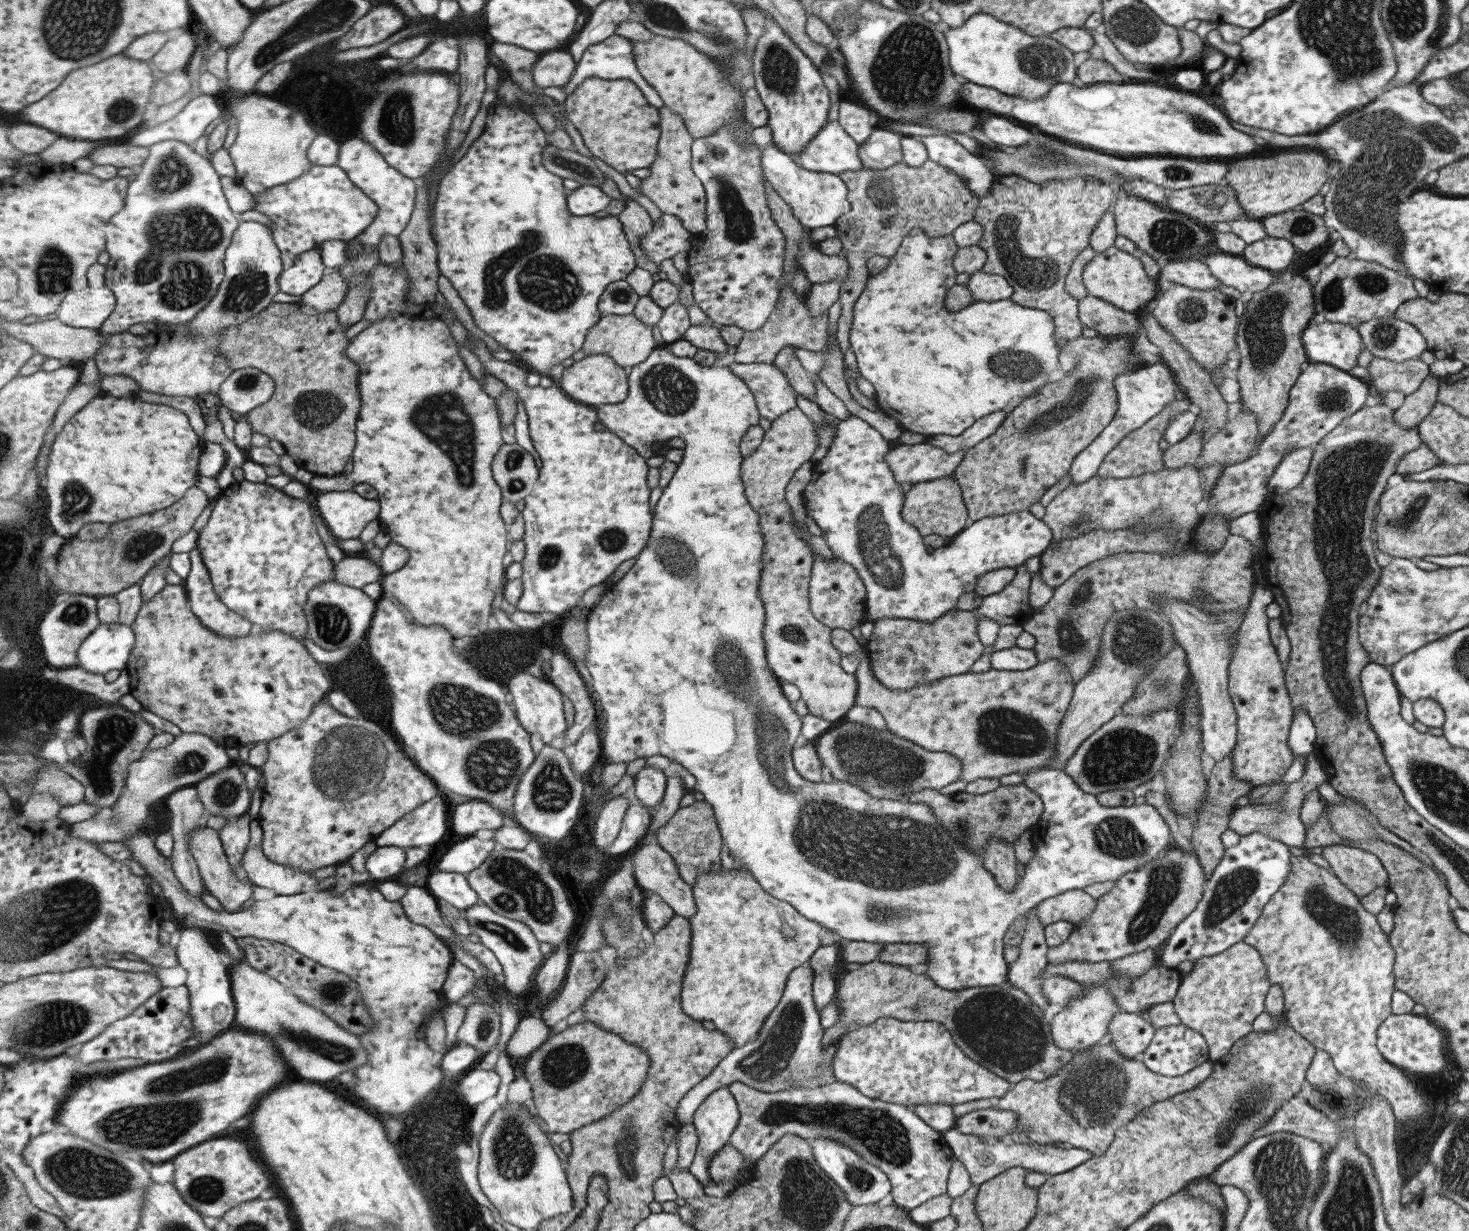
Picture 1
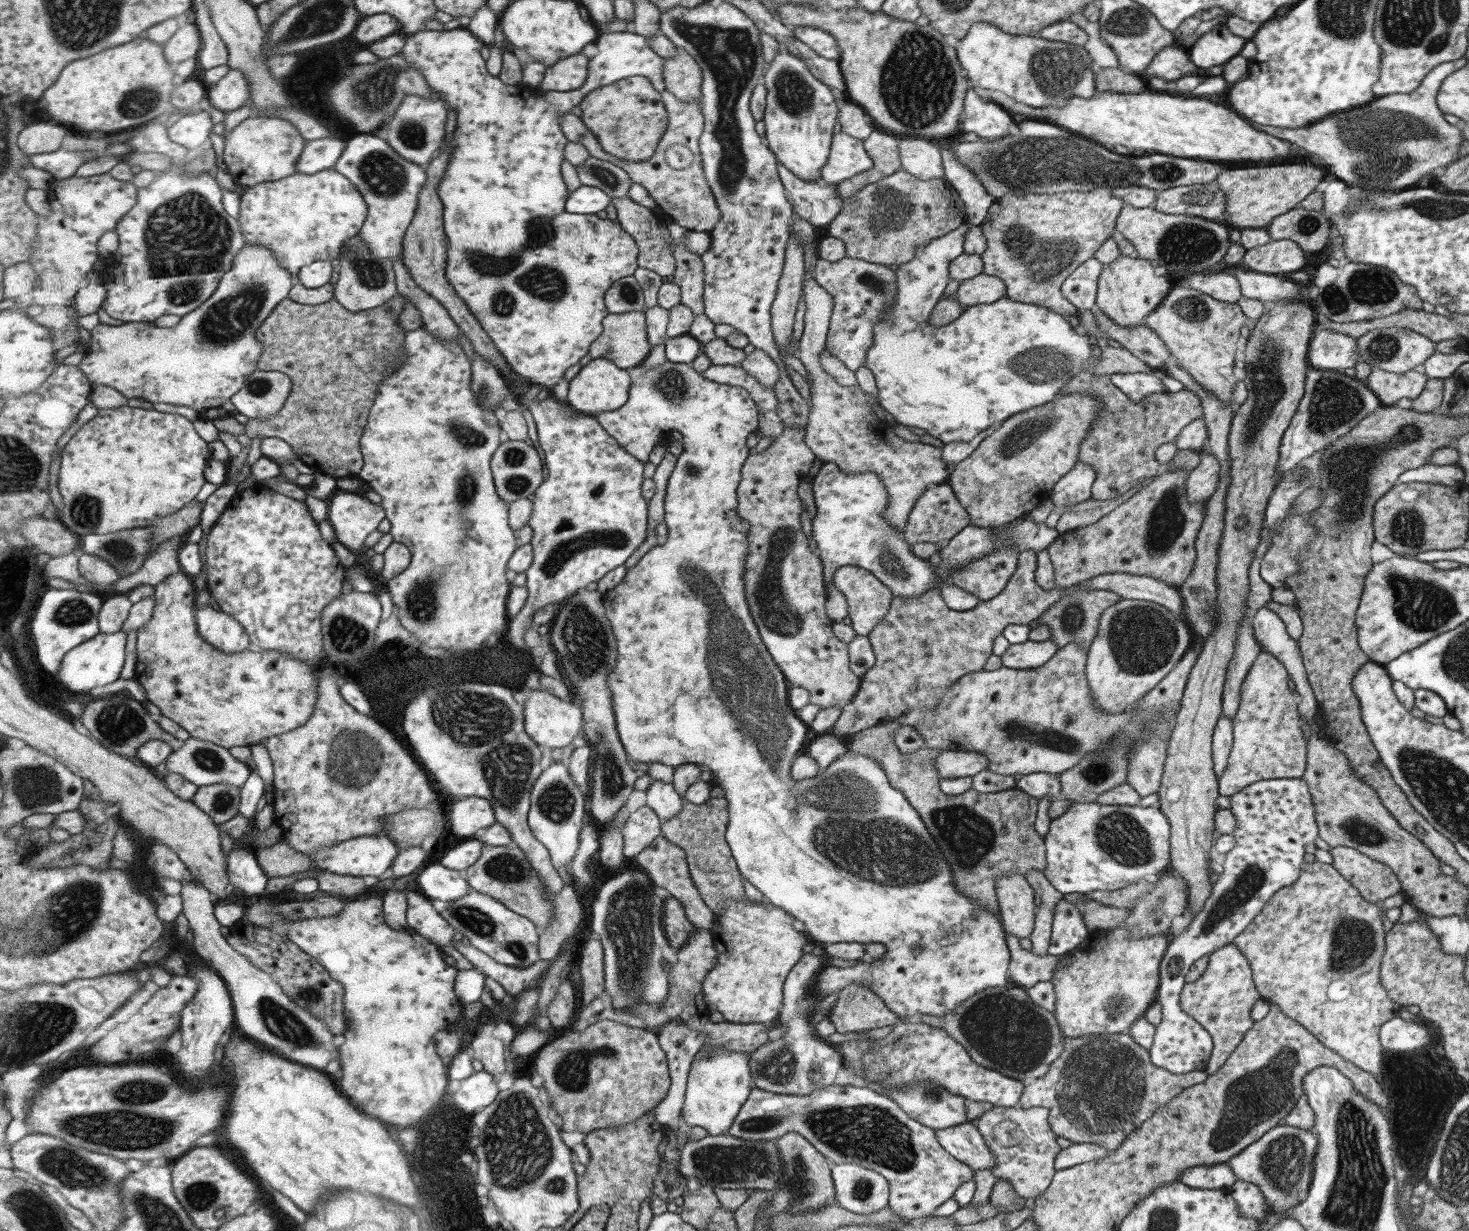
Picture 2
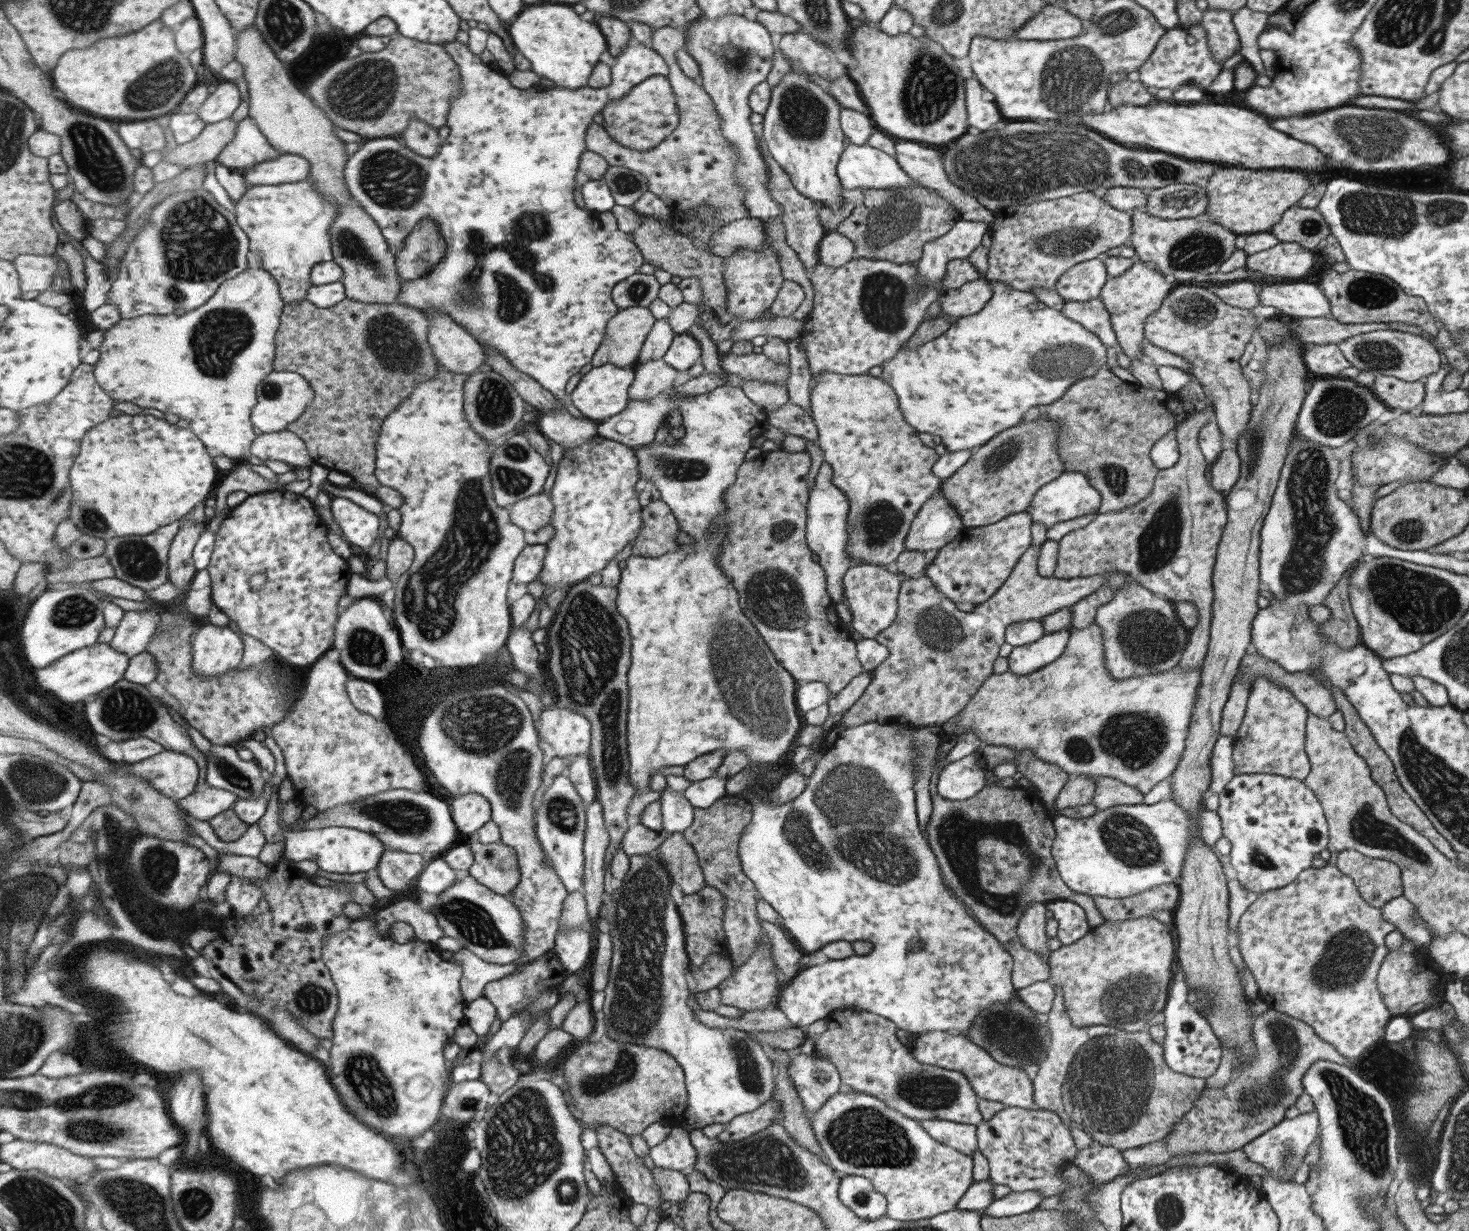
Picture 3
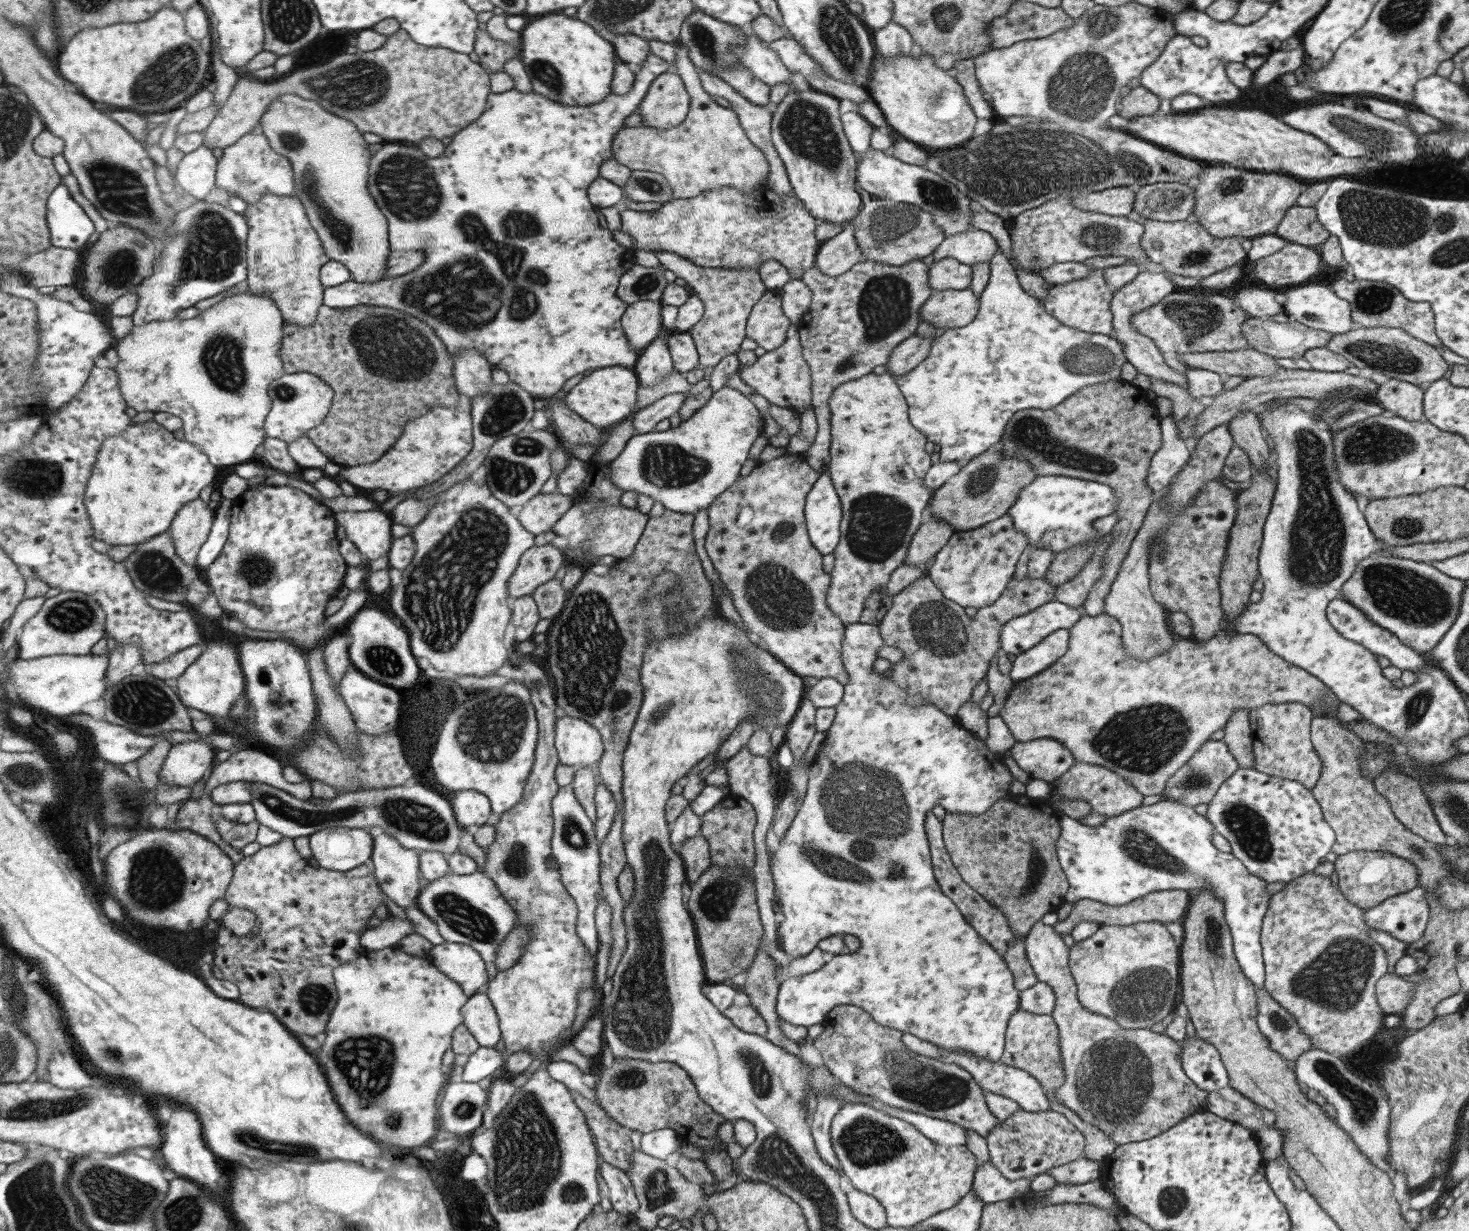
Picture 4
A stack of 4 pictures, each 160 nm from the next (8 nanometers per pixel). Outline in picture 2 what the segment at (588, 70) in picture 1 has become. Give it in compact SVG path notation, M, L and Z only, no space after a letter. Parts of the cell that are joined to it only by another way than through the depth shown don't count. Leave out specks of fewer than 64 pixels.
M467 28L425 30L406 36L402 52L410 67L423 71L431 88L443 95L448 109L456 110L456 131L450 140L454 155L438 186L450 241L446 276L507 358L509 366L531 380L535 388L545 386L551 390L563 380L571 366L589 354L593 342L603 334L603 320L610 314L605 304L609 289L617 280L634 275L640 267L638 242L618 220L568 211L566 204L571 193L563 180L561 166L570 140L560 116L581 107L589 93L630 77L647 77L657 92L665 92L666 60L655 52L648 37L637 32L603 33L595 42L599 52L591 59L585 86L569 92L547 91L541 96L538 88L507 85L498 75L493 76L481 56L479 48L483 45L485 43Z

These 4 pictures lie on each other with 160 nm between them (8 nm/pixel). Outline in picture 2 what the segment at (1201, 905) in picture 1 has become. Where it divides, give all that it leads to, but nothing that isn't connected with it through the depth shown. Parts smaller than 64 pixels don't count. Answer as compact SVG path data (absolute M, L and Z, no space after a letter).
M1275 777L1271 780L1253 782L1239 792L1229 796L1229 813L1233 815L1235 828L1232 830L1234 845L1225 853L1221 868L1223 871L1212 884L1211 894L1207 897L1203 908L1191 919L1181 934L1172 935L1166 951L1159 963L1159 980L1156 991L1156 1002L1160 1004L1161 1020L1154 1027L1152 1045L1147 1050L1151 1064L1164 1068L1173 1074L1185 1074L1191 1071L1205 1070L1212 1050L1210 1034L1188 1014L1181 1010L1179 993L1183 988L1183 977L1189 966L1207 952L1213 952L1223 945L1229 944L1251 921L1261 912L1269 897L1280 888L1289 886L1300 875L1303 854L1306 844L1312 844L1317 838L1317 825L1314 819L1312 799L1307 784L1302 779L1291 777Z

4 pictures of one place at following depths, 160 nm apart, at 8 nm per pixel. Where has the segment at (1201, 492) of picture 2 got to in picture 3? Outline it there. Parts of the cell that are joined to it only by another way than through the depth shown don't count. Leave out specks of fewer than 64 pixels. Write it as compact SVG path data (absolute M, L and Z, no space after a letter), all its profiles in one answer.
M1231 449L1222 450L1213 464L1209 464L1208 483L1211 488L1226 494L1235 484L1239 476L1239 457L1237 451Z

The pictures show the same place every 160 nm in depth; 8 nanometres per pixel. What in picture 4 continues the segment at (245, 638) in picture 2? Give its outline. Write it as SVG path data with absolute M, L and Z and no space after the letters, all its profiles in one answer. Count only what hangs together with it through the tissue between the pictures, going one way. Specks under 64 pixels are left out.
M206 637L206 649L199 660L177 679L178 695L185 706L208 715L229 717L235 700L246 696L246 676L242 669L238 645L219 638Z

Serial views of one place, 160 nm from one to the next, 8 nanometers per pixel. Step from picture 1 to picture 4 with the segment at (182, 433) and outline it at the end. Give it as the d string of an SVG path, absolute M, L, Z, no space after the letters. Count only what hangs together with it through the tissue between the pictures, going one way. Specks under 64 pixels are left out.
M153 419L152 421L149 421L149 423L132 423L129 430L127 430L127 433L111 437L111 439L108 439L103 443L98 462L96 462L96 466L94 466L94 474L91 475L88 491L86 492L86 505L87 510L90 512L92 523L94 524L94 537L98 540L103 540L110 545L123 546L123 544L143 544L160 534L167 533L174 522L174 518L178 515L178 512L188 502L199 498L199 494L201 494L203 488L207 488L207 486L214 484L215 480L218 478L217 469L218 467L210 461L206 452L203 452L199 447L186 439L177 440L173 432L165 430L161 424L157 424Z

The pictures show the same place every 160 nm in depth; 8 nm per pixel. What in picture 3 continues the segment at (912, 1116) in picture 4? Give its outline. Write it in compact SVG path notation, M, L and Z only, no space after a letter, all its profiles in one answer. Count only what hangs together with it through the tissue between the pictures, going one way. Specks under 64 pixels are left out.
M935 1119L920 1120L918 1123L939 1144L944 1144L969 1156L972 1156L972 1152L977 1149L976 1125Z

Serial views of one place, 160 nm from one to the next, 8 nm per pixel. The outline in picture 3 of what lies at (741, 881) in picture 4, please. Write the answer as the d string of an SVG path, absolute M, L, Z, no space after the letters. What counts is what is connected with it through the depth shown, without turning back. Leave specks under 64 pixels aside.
M707 884L698 893L683 896L678 908L686 928L686 949L692 966L701 968L714 954L729 955L723 921L725 905L727 905L726 896L719 889Z

